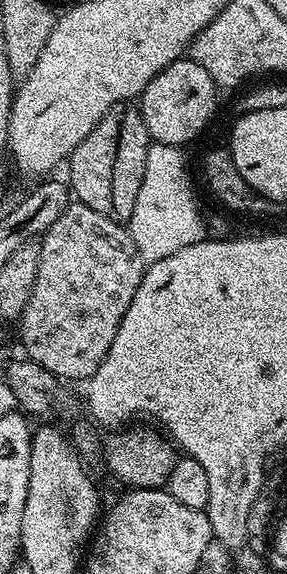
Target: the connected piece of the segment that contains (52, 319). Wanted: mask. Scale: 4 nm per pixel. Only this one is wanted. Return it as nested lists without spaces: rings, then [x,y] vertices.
[[[79,202],[69,203],[68,207],[61,214],[48,232],[46,232],[39,241],[40,257],[38,258],[38,278],[34,278],[34,290],[30,294],[30,298],[24,307],[24,313],[20,315],[18,327],[20,327],[20,340],[24,343],[27,359],[33,360],[38,366],[42,366],[46,370],[50,370],[61,381],[80,380],[87,381],[98,370],[98,366],[102,362],[102,358],[106,358],[106,354],[110,350],[110,342],[114,342],[114,334],[118,334],[118,326],[122,322],[122,318],[126,314],[126,310],[130,310],[130,302],[134,302],[134,294],[138,294],[138,286],[144,277],[146,261],[140,257],[140,251],[134,246],[132,235],[127,227],[122,224],[116,224],[110,218],[106,218],[102,214],[98,214],[98,210],[90,210],[90,206]]]

